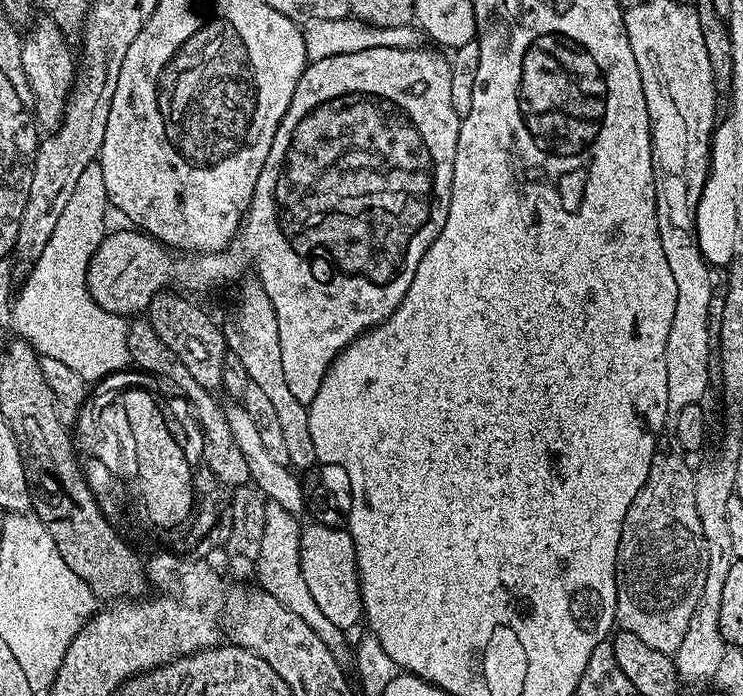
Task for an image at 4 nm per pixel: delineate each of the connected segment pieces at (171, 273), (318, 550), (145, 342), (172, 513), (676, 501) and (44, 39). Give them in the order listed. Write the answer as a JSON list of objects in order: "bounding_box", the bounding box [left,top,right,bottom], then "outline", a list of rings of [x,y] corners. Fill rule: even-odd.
[{"bounding_box":[86,226,180,318],"outline":[[[132,226],[123,227],[117,232],[109,231],[98,250],[94,250],[88,263],[86,282],[94,302],[107,312],[128,318],[143,313],[154,293],[163,292],[171,285],[168,283],[179,274],[180,264],[165,245],[147,232]]]},{"bounding_box":[300,522,364,630],"outline":[[[308,522],[300,530],[300,561],[302,562],[302,578],[314,597],[318,610],[334,626],[351,630],[356,623],[361,623],[364,615],[364,603],[360,597],[360,579],[358,578],[358,564],[356,562],[356,551],[354,550],[354,538],[347,527],[335,528],[324,526],[315,522]]]},{"bounding_box":[128,318,251,490],"outline":[[[136,318],[129,323],[128,345],[132,364],[139,371],[152,373],[156,378],[165,376],[176,387],[173,389],[178,390],[179,395],[188,401],[191,411],[194,413],[194,419],[200,425],[200,432],[204,436],[203,463],[214,472],[217,482],[228,490],[235,490],[238,486],[249,483],[251,481],[250,469],[246,466],[242,452],[234,440],[234,435],[230,432],[225,409],[212,397],[215,395],[209,389],[198,386],[198,382],[194,382],[190,370],[186,370],[186,366],[182,366],[182,362],[178,362],[174,350],[170,350],[164,345],[162,338],[158,338],[158,334],[154,334],[154,326],[150,326],[147,319]]]},{"bounding_box":[122,387,193,522],"outline":[[[125,387],[122,403],[129,422],[134,425],[134,450],[138,460],[138,485],[142,496],[147,498],[152,508],[152,516],[162,521],[175,522],[184,516],[186,505],[191,502],[193,467],[186,462],[186,454],[182,454],[182,446],[174,442],[174,434],[166,430],[166,418],[162,418],[159,402],[155,395],[151,396],[147,387]]]},{"bounding_box":[616,451,706,654],"outline":[[[657,451],[656,456],[650,462],[650,474],[646,474],[646,482],[642,486],[642,490],[638,490],[634,502],[630,502],[630,506],[626,510],[626,518],[622,522],[620,541],[616,551],[616,624],[623,631],[630,634],[638,634],[638,638],[642,638],[642,642],[646,642],[646,646],[669,654],[675,654],[678,646],[682,646],[682,638],[686,638],[686,626],[690,626],[690,617],[694,615],[694,606],[698,606],[698,598],[702,595],[702,582],[706,582],[706,558],[704,557],[702,522],[698,522],[698,506],[694,502],[696,474],[693,465],[688,465],[683,460],[685,457],[679,451],[676,452]]]},{"bounding_box":[22,18,78,131],"outline":[[[43,18],[31,25],[32,30],[24,36],[22,64],[26,72],[27,82],[32,92],[32,112],[37,125],[45,131],[55,131],[57,125],[64,114],[65,106],[68,104],[68,96],[72,92],[73,82],[78,71],[75,55],[68,50],[67,37],[57,24],[50,18]]]}]

